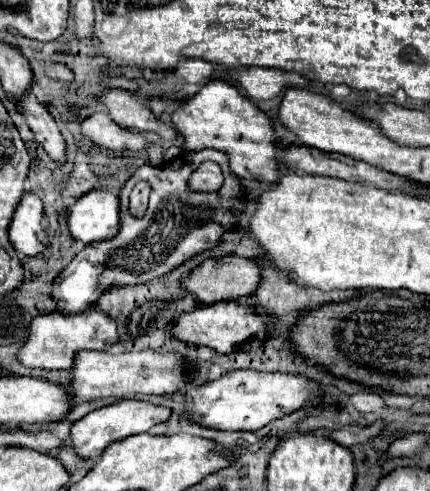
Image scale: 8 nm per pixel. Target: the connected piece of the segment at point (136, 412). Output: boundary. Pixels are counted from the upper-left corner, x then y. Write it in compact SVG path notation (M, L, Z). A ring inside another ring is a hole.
M122 400L122 402L116 402L116 404L104 406L100 410L94 410L90 414L86 414L82 420L78 420L78 422L74 422L70 426L70 438L72 438L70 446L72 446L72 450L80 458L96 462L100 458L100 454L104 452L104 448L110 442L122 440L126 436L134 436L134 434L148 432L152 426L166 422L168 416L170 416L170 412L172 412L170 408L154 406L150 402L138 402L138 400Z

